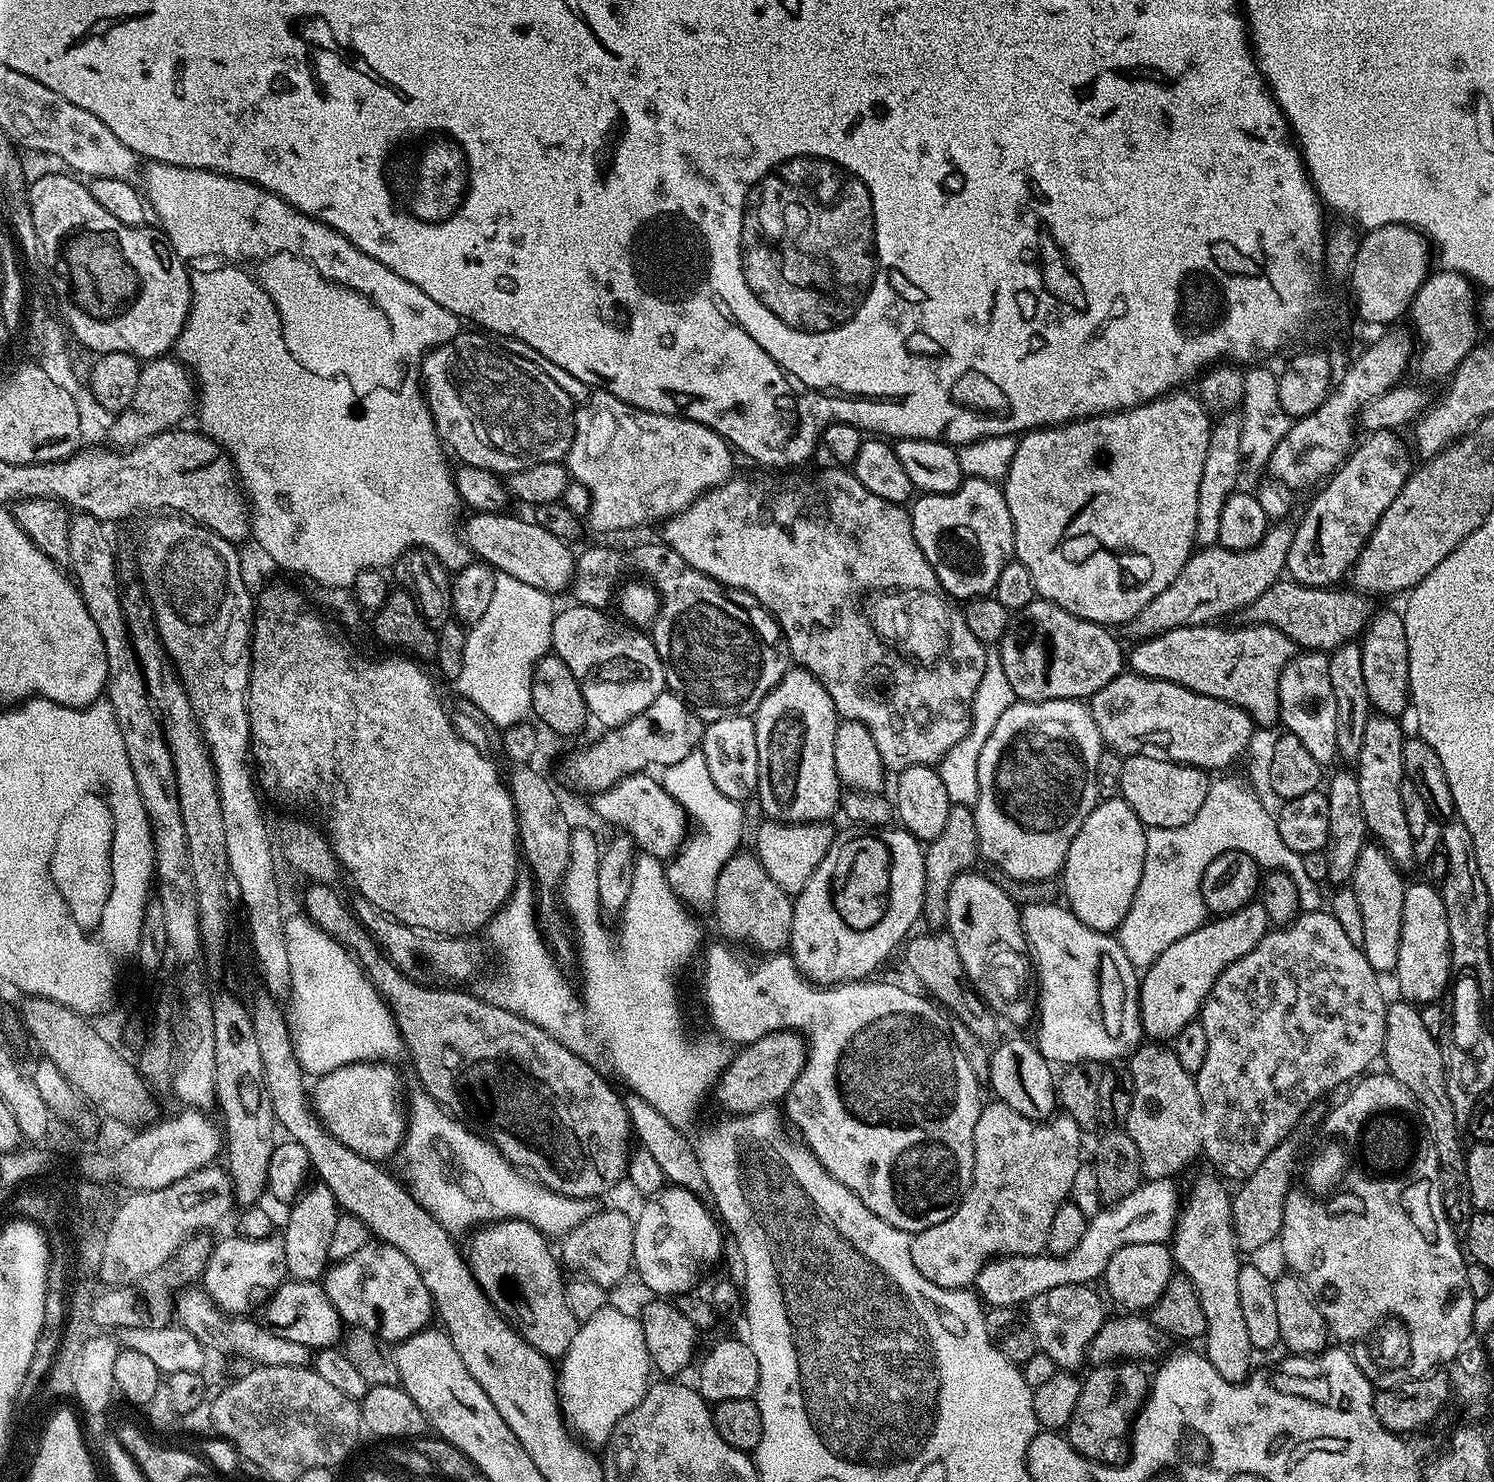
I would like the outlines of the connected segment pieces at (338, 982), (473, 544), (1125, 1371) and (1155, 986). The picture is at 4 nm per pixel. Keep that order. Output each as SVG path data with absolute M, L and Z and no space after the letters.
M297 914L297 916L289 915L284 921L284 941L286 942L286 954L288 955L288 974L290 977L290 996L291 999L296 999L296 1020L294 1016L294 1027L292 1028L292 1044L296 1048L296 1057L300 1063L301 1068L305 1073L311 1074L313 1077L319 1078L324 1073L330 1070L338 1070L338 1066L343 1064L353 1064L359 1060L366 1060L369 1062L392 1062L395 1061L395 1056L399 1052L405 1051L403 1040L400 1038L400 1030L396 1025L396 1020L392 1017L392 1011L388 1009L388 1004L380 996L380 991L377 990L370 981L368 981L368 975L364 973L364 969L361 968L355 956L348 951L347 948L343 948L337 940L329 932L324 932L319 926L309 918L309 916L303 914Z
M472 512L469 520L462 524L462 539L467 546L469 553L477 561L489 564L495 568L497 573L518 578L518 582L526 582L526 586L534 586L538 590L549 594L557 594L569 587L572 583L572 575L576 569L576 556L568 549L565 541L559 540L550 530L542 530L531 519L523 520L520 516L508 516L498 512Z
M1117 1362L1102 1364L1091 1369L1092 1373L1083 1377L1078 1406L1074 1406L1074 1414L1066 1429L1066 1439L1078 1454L1087 1460L1097 1462L1112 1458L1130 1436L1130 1425L1135 1421L1136 1414L1148 1398L1150 1376L1143 1372L1136 1362Z
M1259 902L1247 904L1229 916L1209 919L1194 934L1178 938L1174 946L1160 955L1143 973L1138 984L1140 993L1140 1027L1152 1042L1171 1042L1178 1030L1200 1015L1214 982L1238 958L1250 954L1254 946L1270 930L1266 910Z

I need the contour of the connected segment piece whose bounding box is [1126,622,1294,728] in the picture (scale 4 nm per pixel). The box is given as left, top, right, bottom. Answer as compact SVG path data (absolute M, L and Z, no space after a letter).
M1199 624L1141 639L1127 653L1127 667L1135 675L1174 682L1198 694L1230 702L1250 713L1253 725L1268 728L1280 719L1276 687L1286 662L1294 655L1294 645L1271 624L1245 625L1245 628L1216 628L1220 626Z

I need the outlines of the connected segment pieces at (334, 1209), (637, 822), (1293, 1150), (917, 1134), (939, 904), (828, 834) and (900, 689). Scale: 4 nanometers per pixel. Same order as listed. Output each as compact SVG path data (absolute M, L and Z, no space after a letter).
M319 1182L309 1183L289 1208L292 1209L288 1212L288 1225L282 1231L287 1275L293 1280L319 1281L330 1264L330 1237L334 1234L334 1226L338 1226L342 1209L336 1203L334 1194Z
M652 774L623 776L612 788L595 793L591 800L593 810L602 819L621 824L624 827L621 829L631 836L645 857L664 862L683 849L690 831L688 814L681 804L666 794L663 783L657 777L655 780Z
M1299 1135L1286 1137L1266 1158L1262 1166L1254 1170L1239 1185L1240 1188L1232 1196L1232 1229L1238 1237L1238 1247L1241 1253L1256 1252L1268 1243L1275 1241L1282 1230L1282 1214L1286 1210L1286 1198L1293 1191L1292 1179L1296 1176L1296 1163L1300 1160Z
M719 943L712 944L709 948L707 945L702 952L704 973L700 976L700 988L704 991L704 1008L708 1011L708 1020L712 1023L713 1030L717 1032L715 1035L729 1045L747 1045L762 1038L767 1032L780 1029L791 1029L804 1037L807 1041L807 1060L800 1076L783 1101L782 1112L787 1123L789 1125L792 1123L800 1131L799 1139L814 1153L820 1165L831 1176L838 1178L842 1186L849 1188L875 1216L882 1218L882 1222L890 1222L890 1226L898 1230L915 1234L930 1226L938 1226L938 1222L946 1222L946 1218L950 1218L950 1214L958 1210L962 1198L966 1198L972 1185L974 1125L978 1122L978 1114L982 1107L982 1099L980 1100L982 1084L977 1080L974 1070L970 1070L970 1062L962 1058L962 1050L958 1050L958 1046L952 1041L952 1031L948 1029L945 1013L927 995L915 996L914 993L907 992L906 989L899 988L896 984L879 984L876 978L869 978L850 980L847 984L821 986L812 983L797 969L791 955L764 954L756 958L760 960L747 960L732 949L735 947L731 943Z
M961 804L952 805L950 814L946 814L946 826L942 834L927 845L924 853L924 910L922 920L929 929L940 930L948 922L948 899L950 886L954 878L969 871L977 863L978 845L976 843L976 813L972 808Z
M761 819L760 829L756 832L756 848L754 854L761 866L782 886L782 890L795 898L814 878L814 870L822 866L822 858L828 856L830 846L834 842L837 829L828 822L819 824L783 824L780 820Z
M831 467L832 468L820 468L817 472L804 472L808 470L752 470L756 472L744 472L741 476L740 473L734 474L726 483L710 489L709 492L703 492L689 508L683 508L678 515L670 516L667 520L663 521L663 543L670 545L683 560L690 562L690 566L694 566L694 570L702 570L702 574L714 578L719 584L725 584L728 588L737 588L753 596L753 598L777 620L780 624L780 630L784 634L784 640L788 644L789 657L791 657L799 667L805 668L810 674L814 674L814 678L818 678L818 682L822 682L822 686L826 686L826 694L830 694L830 702L834 702L837 713L839 713L843 719L862 722L862 726L866 726L866 730L870 730L870 738L874 738L874 746L878 746L878 754L882 754L882 762L884 763L885 769L892 771L893 768L893 773L898 774L903 768L918 766L919 764L939 765L940 759L947 754L950 750L950 746L955 746L956 743L962 742L962 738L966 738L966 734L970 730L974 690L978 690L978 682L982 682L982 674L986 670L986 645L982 642L978 642L978 638L974 638L974 634L970 634L970 630L966 626L966 618L964 617L963 611L958 607L957 601L953 600L938 582L938 578L934 574L930 562L926 562L926 554L922 554L922 550L918 550L918 542L914 538L912 518L909 509L903 504L886 502L886 498L878 498L878 494L870 494L870 490L866 490L866 486L862 486L862 482L858 482L858 478L847 467Z

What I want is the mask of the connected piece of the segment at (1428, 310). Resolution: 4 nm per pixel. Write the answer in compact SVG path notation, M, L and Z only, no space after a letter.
M1436 270L1429 275L1423 286L1418 290L1418 294L1412 299L1410 317L1412 316L1411 331L1416 331L1415 339L1421 340L1418 344L1418 351L1414 356L1414 368L1417 368L1428 380L1436 380L1439 376L1443 378L1451 377L1452 373L1461 362L1467 358L1472 349L1477 347L1476 328L1478 332L1478 321L1474 311L1474 285L1471 280L1463 277L1458 272L1445 272Z

